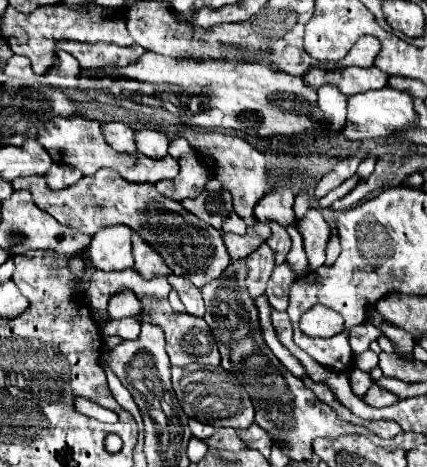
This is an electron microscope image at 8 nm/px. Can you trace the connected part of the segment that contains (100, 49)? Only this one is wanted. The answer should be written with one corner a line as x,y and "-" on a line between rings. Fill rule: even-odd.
61,41
57,49
67,49
73,57
77,57
77,61
85,71
97,71
110,65
126,66
137,61
145,52
145,49
138,44
117,47
113,43
85,45
79,41

